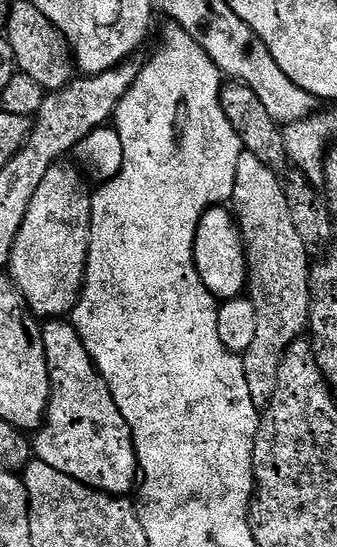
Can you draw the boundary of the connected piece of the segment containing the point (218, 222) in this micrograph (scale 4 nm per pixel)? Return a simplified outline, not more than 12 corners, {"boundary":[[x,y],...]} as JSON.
{"boundary":[[227,207],[205,210],[192,253],[217,301],[245,295],[248,259]]}

